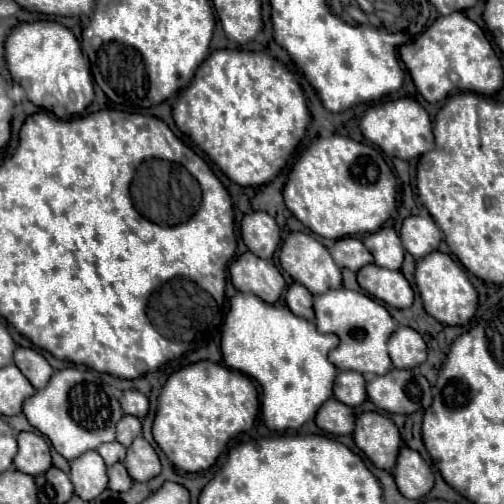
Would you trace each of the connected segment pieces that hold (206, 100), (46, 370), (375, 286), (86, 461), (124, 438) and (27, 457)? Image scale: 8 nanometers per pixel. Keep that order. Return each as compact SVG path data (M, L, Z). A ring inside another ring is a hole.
M217 49L197 69L189 87L182 91L173 107L173 119L178 129L191 137L211 161L237 185L259 187L281 171L311 121L307 99L293 73L273 55L261 51Z
M31 347L15 349L15 365L23 371L23 375L27 375L27 379L31 381L31 385L35 389L45 387L47 379L51 379L51 373L53 373L49 361Z
M371 263L357 271L357 281L369 295L373 295L375 299L381 299L391 307L403 309L403 307L411 307L413 303L415 291L401 271L383 269Z
M87 451L71 461L69 479L75 487L75 495L85 501L95 499L107 487L107 467L97 451Z
M123 415L117 423L117 441L129 447L137 435L141 435L141 421L135 415Z
M21 431L17 435L17 441L19 441L19 451L13 459L15 469L35 477L47 471L47 467L51 467L51 449L39 433Z

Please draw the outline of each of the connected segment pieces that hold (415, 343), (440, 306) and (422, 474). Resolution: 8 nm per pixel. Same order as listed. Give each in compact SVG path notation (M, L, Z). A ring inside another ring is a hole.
M399 325L395 333L389 337L387 347L393 367L415 367L423 363L427 357L427 345L423 337L411 327Z
M433 251L417 261L415 285L423 299L425 311L433 315L439 323L448 326L464 326L474 317L477 310L477 291L467 279L467 273L461 265L447 253Z
M403 445L399 451L397 467L395 467L395 481L397 481L399 491L405 497L419 499L431 491L433 473L417 451Z

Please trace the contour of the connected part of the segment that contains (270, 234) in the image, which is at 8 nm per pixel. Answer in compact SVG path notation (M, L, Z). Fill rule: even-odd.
M253 211L241 221L241 239L261 259L271 259L281 235L275 219L265 211Z

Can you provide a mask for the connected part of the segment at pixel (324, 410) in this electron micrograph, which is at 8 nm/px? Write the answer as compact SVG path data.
M335 397L327 399L327 403L323 403L323 407L317 411L315 417L317 425L333 435L347 435L353 433L353 425L355 425L355 411L347 405L343 405L341 401L337 401Z

